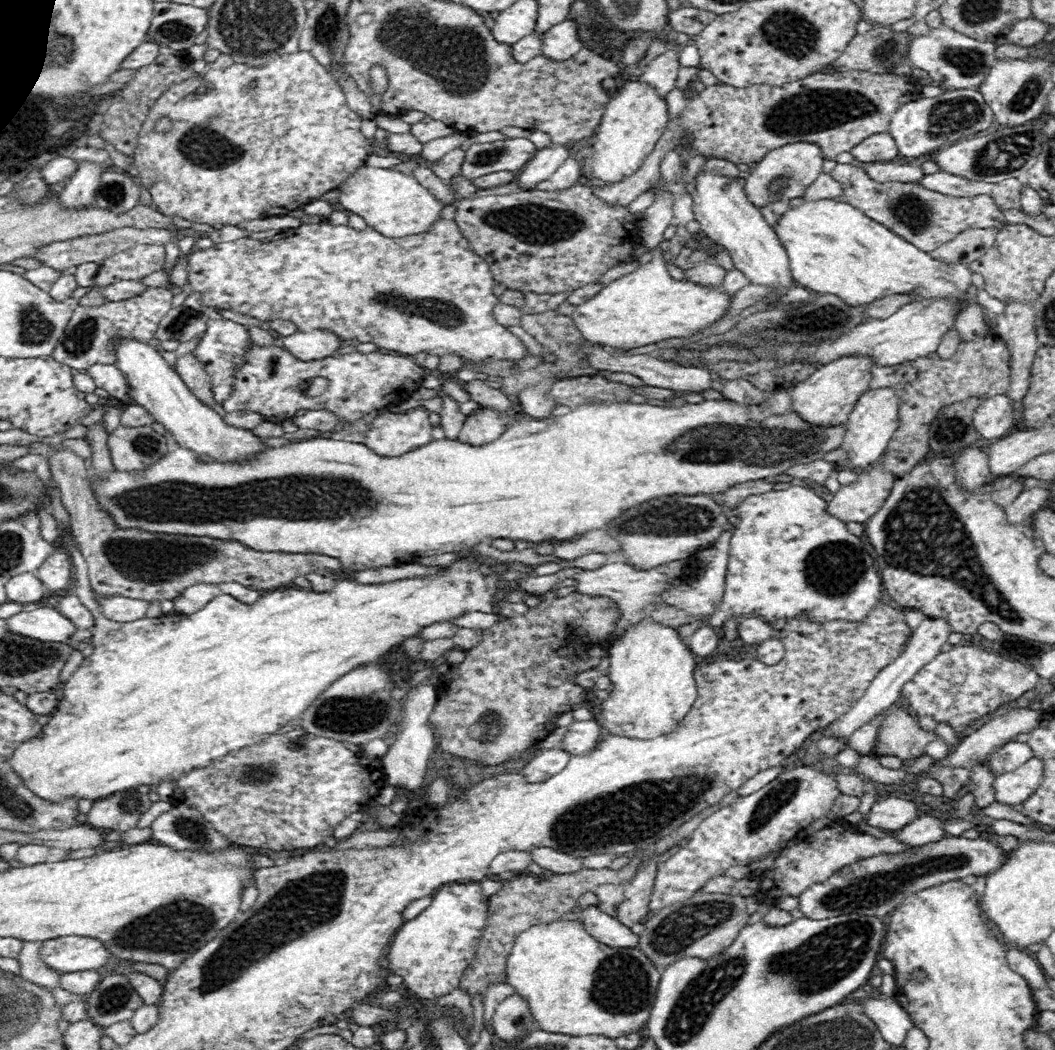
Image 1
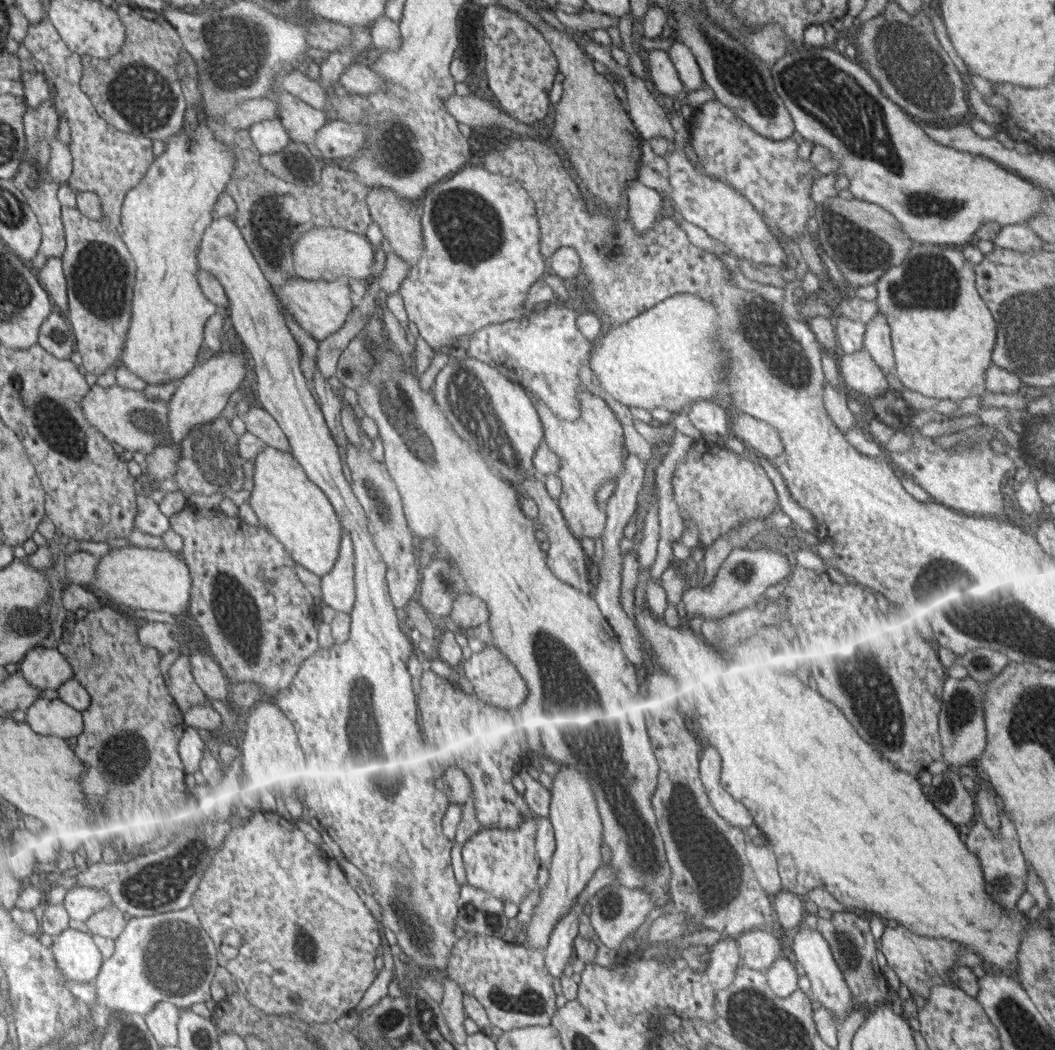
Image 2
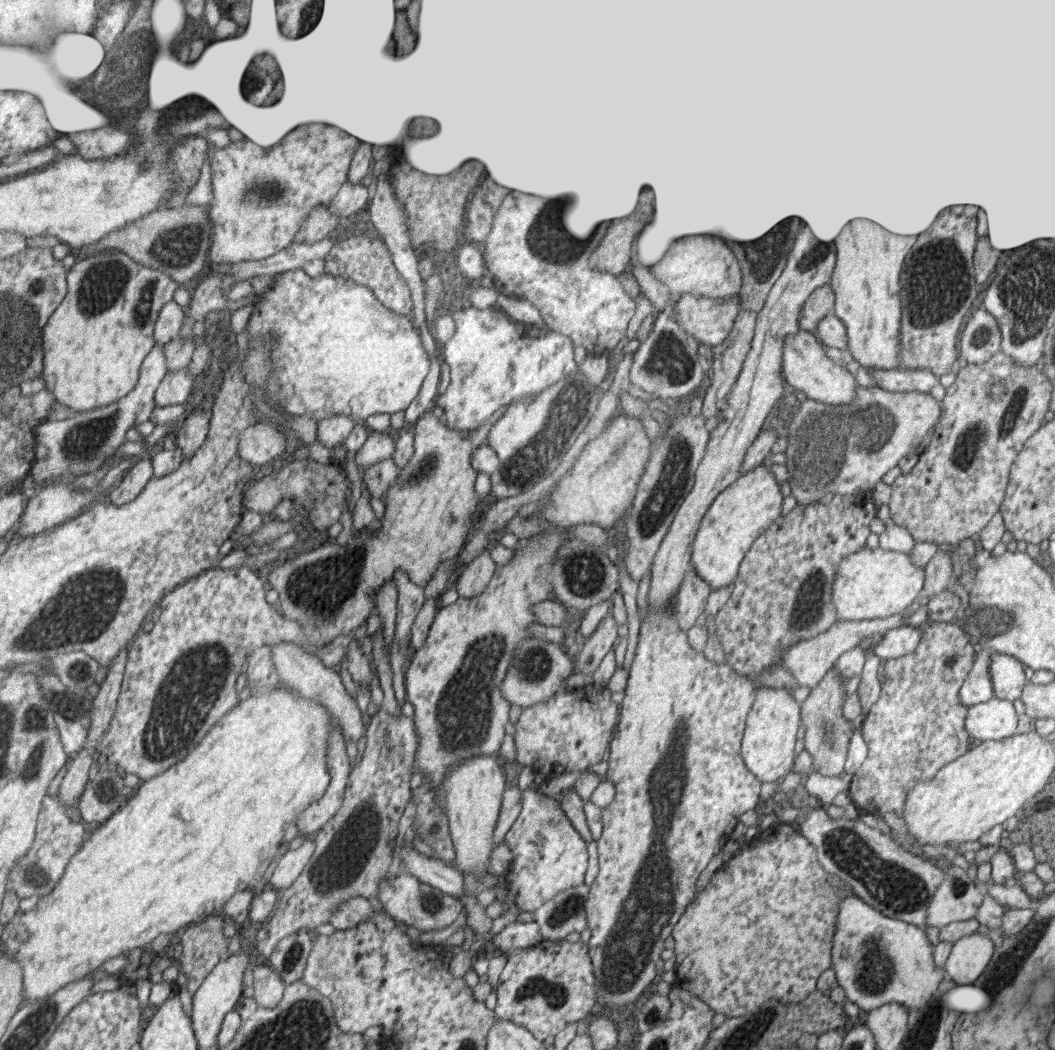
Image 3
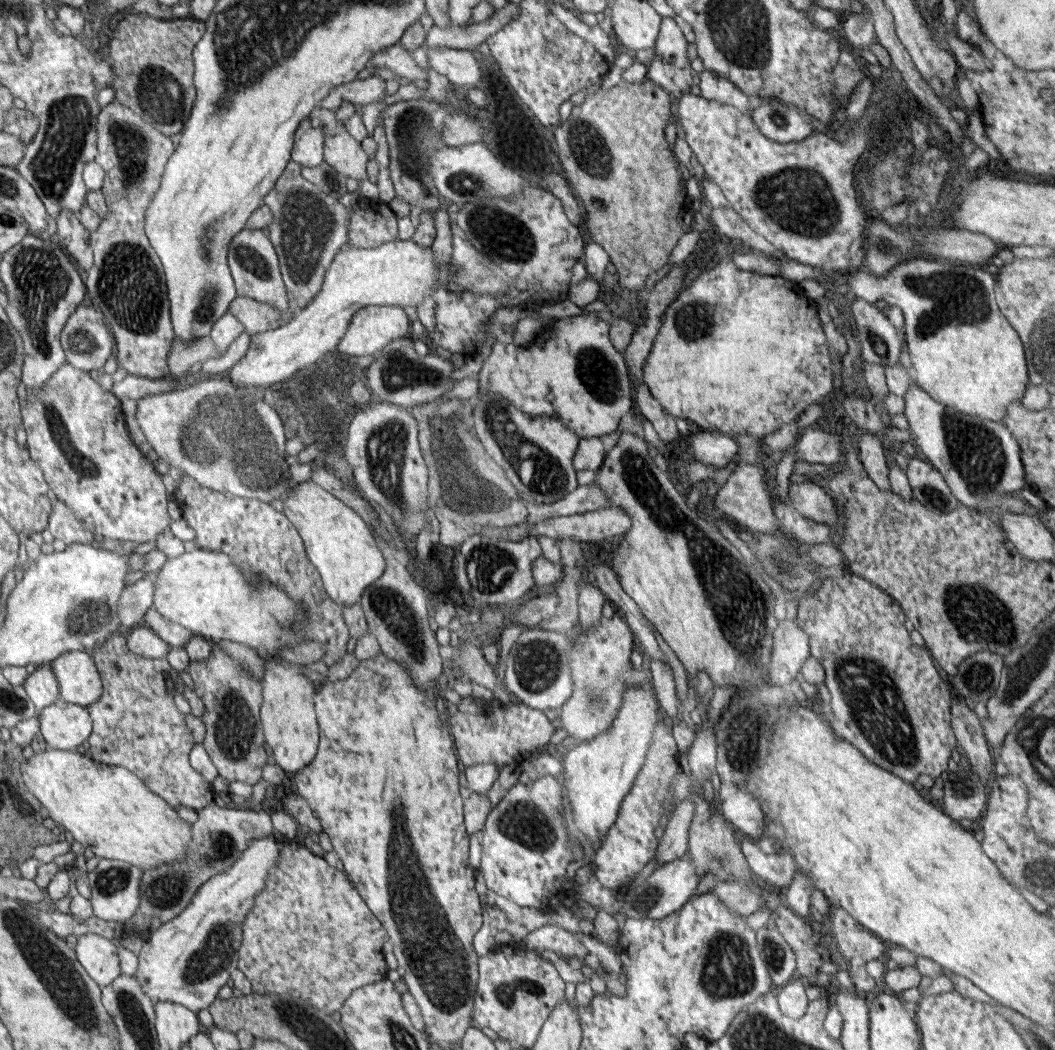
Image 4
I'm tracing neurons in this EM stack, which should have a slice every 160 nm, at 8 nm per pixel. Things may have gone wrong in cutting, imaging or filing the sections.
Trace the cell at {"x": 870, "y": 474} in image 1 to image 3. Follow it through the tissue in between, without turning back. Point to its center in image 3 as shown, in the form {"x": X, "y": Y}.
{"x": 643, "y": 208}

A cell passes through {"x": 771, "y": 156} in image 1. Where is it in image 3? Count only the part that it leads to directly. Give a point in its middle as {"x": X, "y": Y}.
{"x": 842, "y": 449}

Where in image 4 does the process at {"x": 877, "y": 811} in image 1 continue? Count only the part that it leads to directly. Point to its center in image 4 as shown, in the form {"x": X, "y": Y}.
{"x": 672, "y": 46}

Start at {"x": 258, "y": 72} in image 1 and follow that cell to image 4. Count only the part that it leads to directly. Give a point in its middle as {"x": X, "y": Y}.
{"x": 311, "y": 936}

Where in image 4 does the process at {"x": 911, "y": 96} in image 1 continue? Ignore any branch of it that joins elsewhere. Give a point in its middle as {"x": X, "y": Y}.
{"x": 76, "y": 432}

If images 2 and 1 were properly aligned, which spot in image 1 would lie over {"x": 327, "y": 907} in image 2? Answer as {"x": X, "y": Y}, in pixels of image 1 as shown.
{"x": 242, "y": 195}

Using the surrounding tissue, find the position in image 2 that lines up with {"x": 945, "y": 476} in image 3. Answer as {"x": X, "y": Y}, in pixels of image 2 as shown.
{"x": 102, "y": 478}

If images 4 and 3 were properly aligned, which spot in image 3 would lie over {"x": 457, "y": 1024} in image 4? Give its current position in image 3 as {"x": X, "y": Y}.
{"x": 597, "y": 1024}

